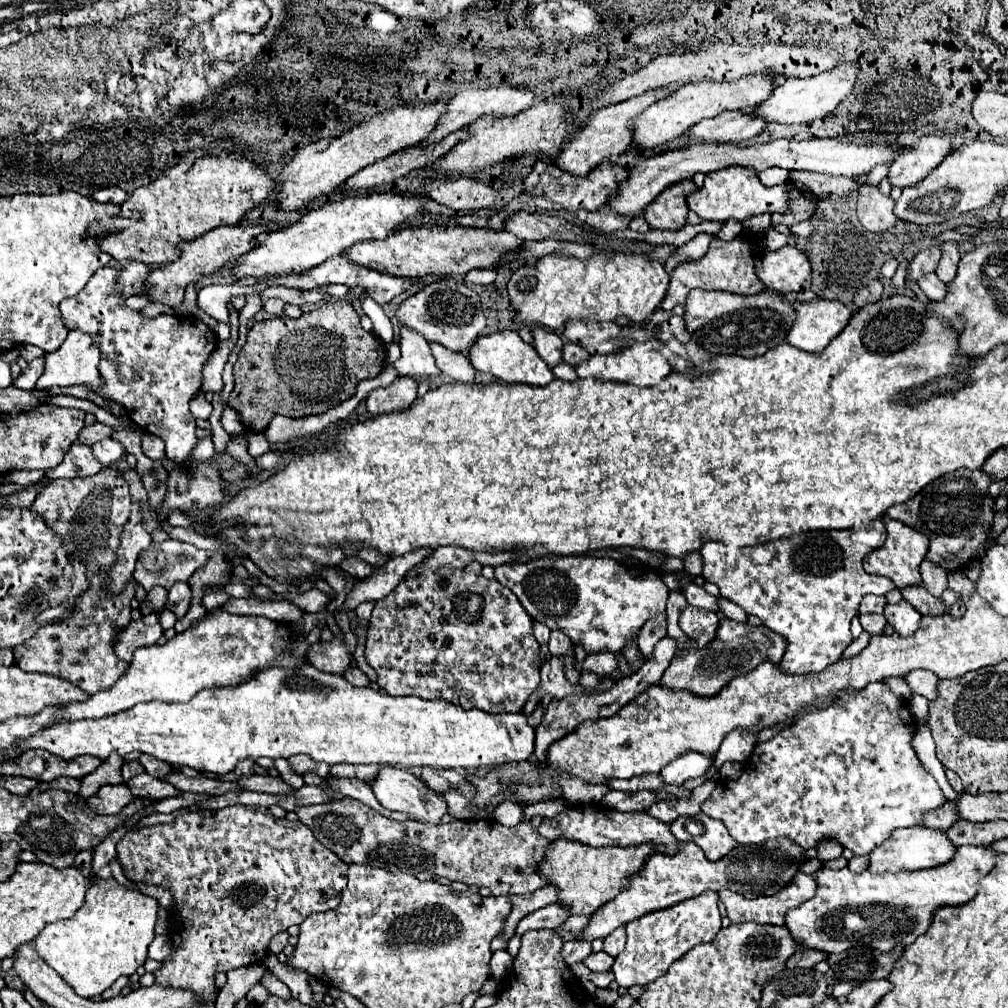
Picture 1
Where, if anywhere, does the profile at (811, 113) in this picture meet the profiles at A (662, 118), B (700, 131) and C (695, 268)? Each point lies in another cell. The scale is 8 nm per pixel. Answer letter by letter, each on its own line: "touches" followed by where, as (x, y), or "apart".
A: touches (764, 99)
B: touches (761, 119)
C: apart

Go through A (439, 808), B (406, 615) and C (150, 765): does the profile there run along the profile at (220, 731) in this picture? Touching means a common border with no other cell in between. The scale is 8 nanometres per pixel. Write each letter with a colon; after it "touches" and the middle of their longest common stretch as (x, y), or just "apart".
A: touches (398, 766)
B: touches (449, 701)
C: touches (159, 759)

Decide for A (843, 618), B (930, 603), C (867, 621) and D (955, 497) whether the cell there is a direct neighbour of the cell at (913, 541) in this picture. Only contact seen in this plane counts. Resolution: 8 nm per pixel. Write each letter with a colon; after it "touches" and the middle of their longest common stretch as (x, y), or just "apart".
A: touches (876, 549)
B: touches (911, 586)
C: apart
D: touches (913, 529)

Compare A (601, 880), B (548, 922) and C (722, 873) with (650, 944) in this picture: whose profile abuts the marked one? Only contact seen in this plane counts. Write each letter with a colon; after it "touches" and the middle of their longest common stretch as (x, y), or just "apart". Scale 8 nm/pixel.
A: apart
B: apart
C: touches (671, 905)

